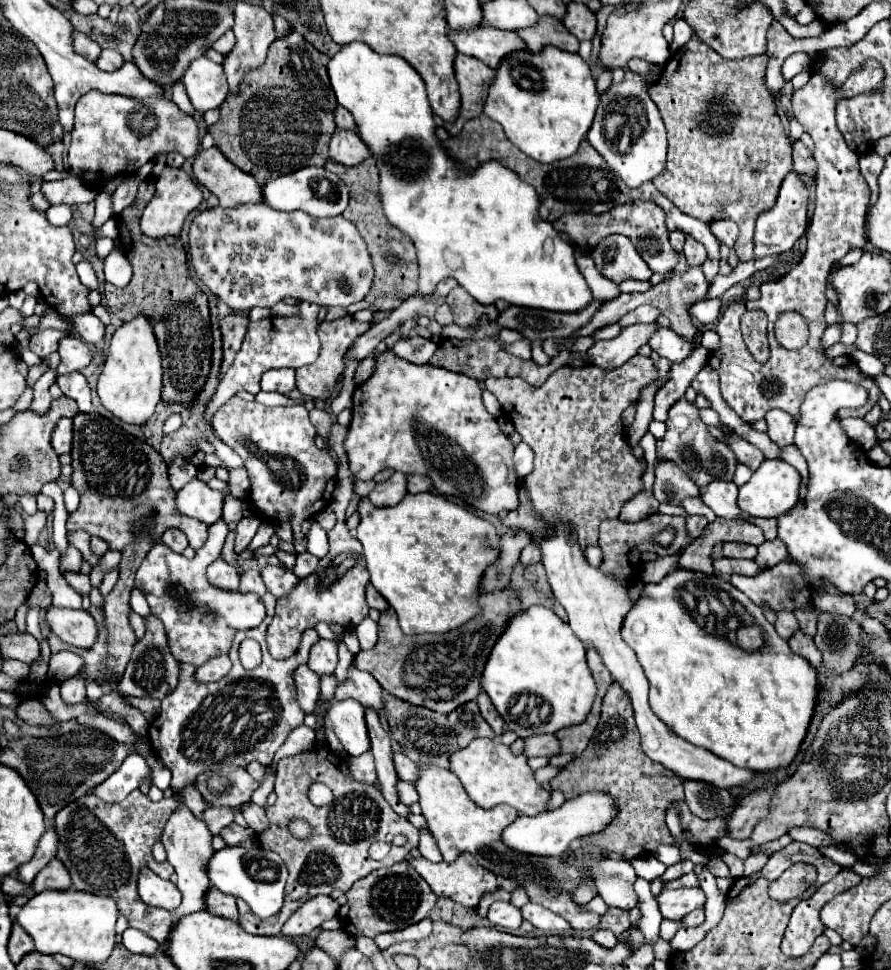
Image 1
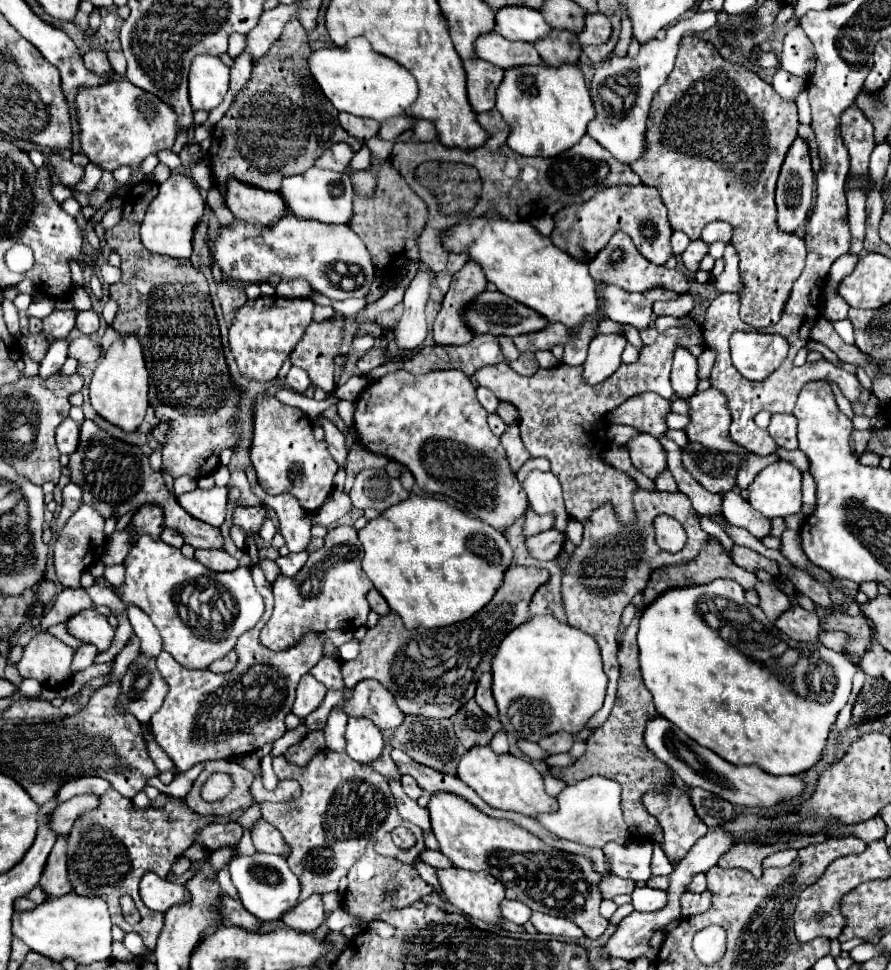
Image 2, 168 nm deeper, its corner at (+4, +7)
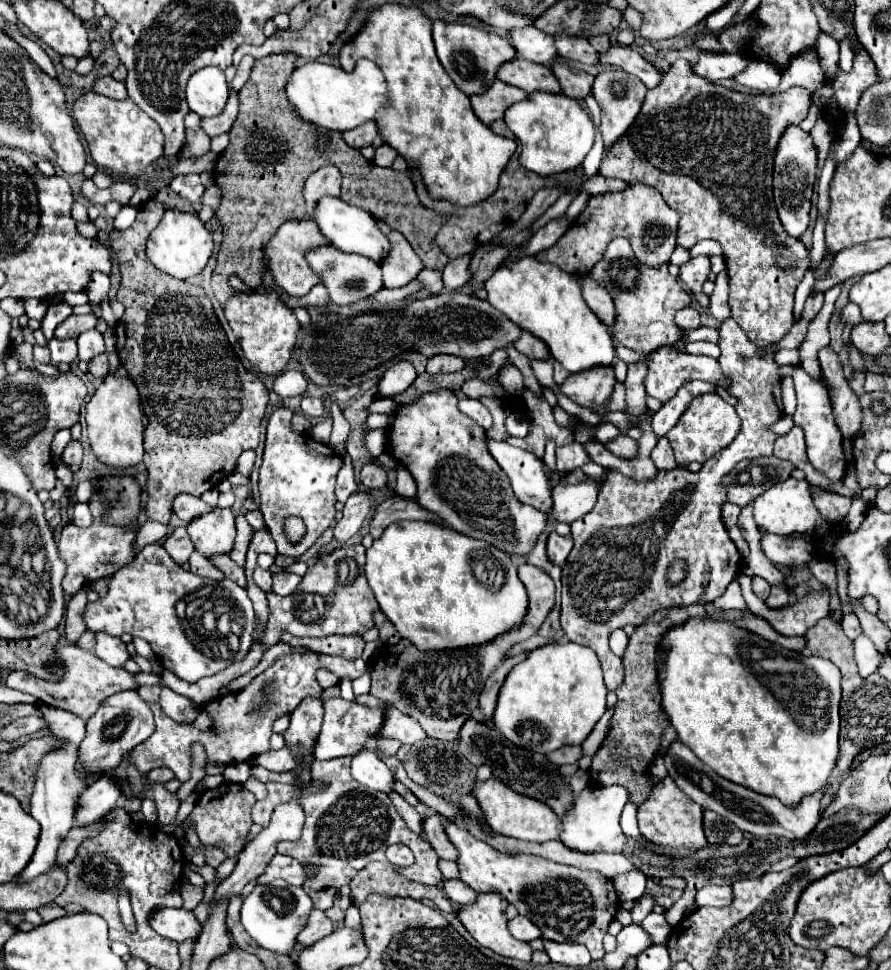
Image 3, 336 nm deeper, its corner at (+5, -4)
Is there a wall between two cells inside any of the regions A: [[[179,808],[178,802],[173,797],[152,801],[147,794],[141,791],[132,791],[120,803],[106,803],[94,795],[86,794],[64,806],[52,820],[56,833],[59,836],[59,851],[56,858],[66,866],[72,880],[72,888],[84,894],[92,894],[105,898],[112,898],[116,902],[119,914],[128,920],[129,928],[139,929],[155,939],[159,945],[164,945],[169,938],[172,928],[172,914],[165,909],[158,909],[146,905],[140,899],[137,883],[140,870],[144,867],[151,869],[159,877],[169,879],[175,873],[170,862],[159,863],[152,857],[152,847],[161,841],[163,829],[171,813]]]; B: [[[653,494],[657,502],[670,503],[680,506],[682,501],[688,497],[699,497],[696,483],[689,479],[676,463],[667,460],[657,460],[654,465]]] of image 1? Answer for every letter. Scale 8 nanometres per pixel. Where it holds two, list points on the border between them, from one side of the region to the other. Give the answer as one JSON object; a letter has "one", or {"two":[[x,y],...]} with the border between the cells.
{"A":"one","B":"one"}

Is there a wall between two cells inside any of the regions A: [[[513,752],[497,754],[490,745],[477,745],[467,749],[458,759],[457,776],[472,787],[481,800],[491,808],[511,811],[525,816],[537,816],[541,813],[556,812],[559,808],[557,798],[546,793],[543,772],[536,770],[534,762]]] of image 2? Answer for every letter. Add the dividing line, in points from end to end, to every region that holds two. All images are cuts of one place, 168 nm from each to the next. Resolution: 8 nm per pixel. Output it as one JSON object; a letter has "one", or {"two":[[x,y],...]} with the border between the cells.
{"A":"one"}

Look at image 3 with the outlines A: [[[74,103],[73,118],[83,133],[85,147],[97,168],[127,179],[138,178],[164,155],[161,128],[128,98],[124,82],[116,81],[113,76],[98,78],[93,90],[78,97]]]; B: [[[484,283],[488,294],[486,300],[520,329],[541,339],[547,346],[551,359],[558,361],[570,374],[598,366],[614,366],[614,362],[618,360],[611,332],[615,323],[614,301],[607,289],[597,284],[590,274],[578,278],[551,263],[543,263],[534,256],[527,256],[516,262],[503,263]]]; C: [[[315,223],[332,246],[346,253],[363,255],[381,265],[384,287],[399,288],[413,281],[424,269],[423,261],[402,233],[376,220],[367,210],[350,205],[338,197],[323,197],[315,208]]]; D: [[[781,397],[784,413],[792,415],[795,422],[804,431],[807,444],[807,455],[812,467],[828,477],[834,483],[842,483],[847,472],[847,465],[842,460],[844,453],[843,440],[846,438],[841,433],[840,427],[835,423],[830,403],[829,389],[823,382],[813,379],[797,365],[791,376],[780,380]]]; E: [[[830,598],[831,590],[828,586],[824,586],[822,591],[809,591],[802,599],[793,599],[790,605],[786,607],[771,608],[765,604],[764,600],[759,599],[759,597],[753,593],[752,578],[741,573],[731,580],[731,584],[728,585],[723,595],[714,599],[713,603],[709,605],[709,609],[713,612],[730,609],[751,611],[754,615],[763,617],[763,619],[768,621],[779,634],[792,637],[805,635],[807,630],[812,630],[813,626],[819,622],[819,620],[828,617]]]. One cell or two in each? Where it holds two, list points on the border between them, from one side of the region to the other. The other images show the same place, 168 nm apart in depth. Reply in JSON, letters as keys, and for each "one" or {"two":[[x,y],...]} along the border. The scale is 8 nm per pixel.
{"A":{"two":[[92,90],[117,100],[128,98]]},"B":{"two":[[580,278],[579,284],[583,301],[602,322],[611,328]]},"C":{"two":[[376,220],[376,225],[385,234],[390,243],[389,254],[379,263]]},"D":{"two":[[791,376],[796,398],[793,415]]},"E":{"two":[[740,574],[738,585],[746,609]]}}

